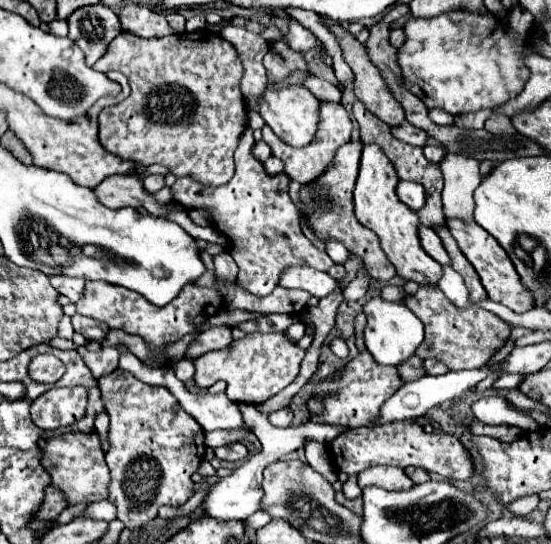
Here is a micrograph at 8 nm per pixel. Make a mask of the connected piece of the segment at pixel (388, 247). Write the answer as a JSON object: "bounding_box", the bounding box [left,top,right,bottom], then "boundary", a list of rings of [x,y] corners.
{"bounding_box":[354,144,442,284],"boundary":[[[364,144],[362,160],[360,160],[360,172],[354,188],[354,206],[356,206],[356,218],[362,226],[376,232],[380,238],[380,248],[388,256],[388,260],[396,266],[396,274],[404,280],[412,280],[418,284],[438,284],[442,278],[442,266],[432,260],[420,246],[418,240],[418,216],[414,210],[410,210],[406,204],[402,204],[394,192],[398,184],[396,170],[380,156],[380,148],[374,144]]]}

